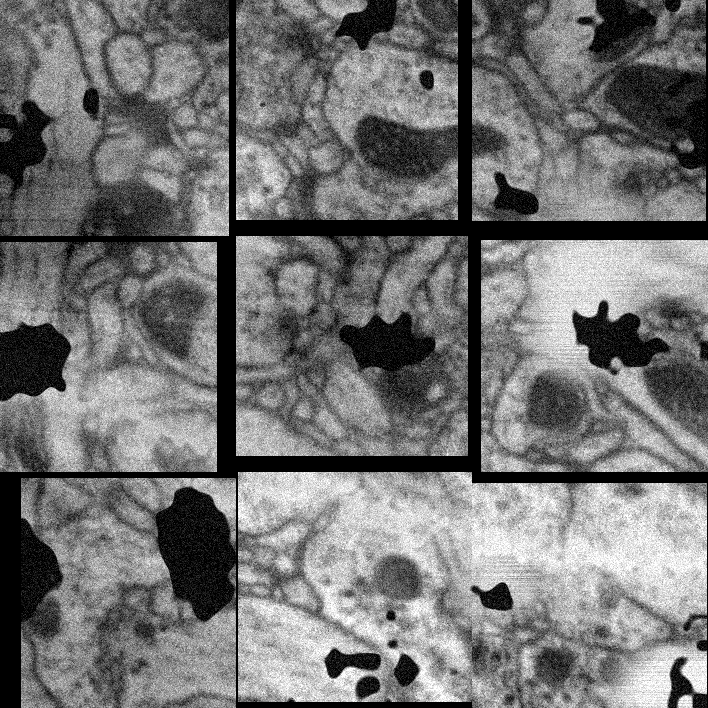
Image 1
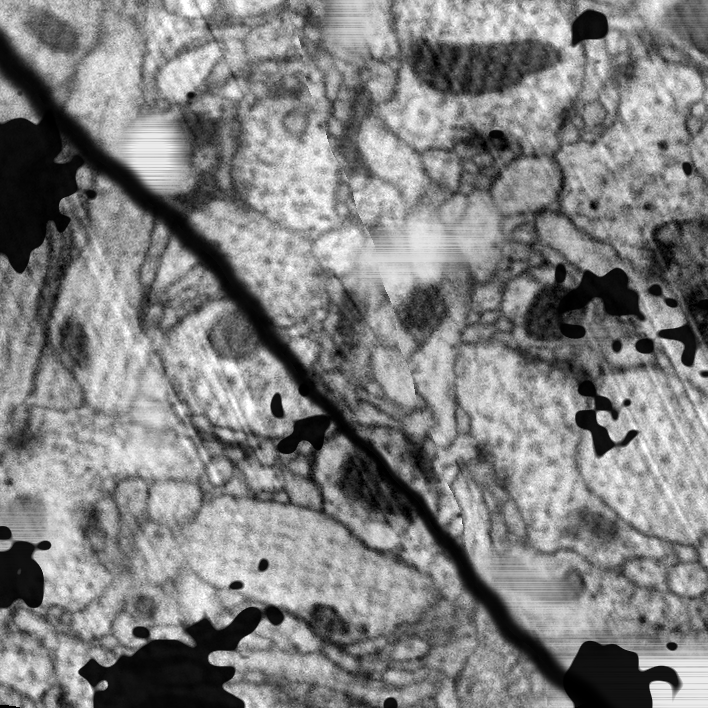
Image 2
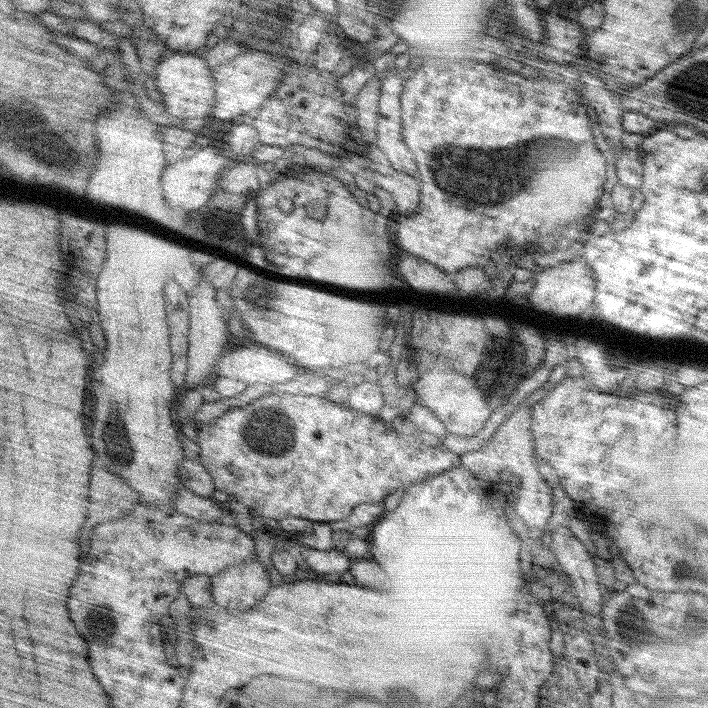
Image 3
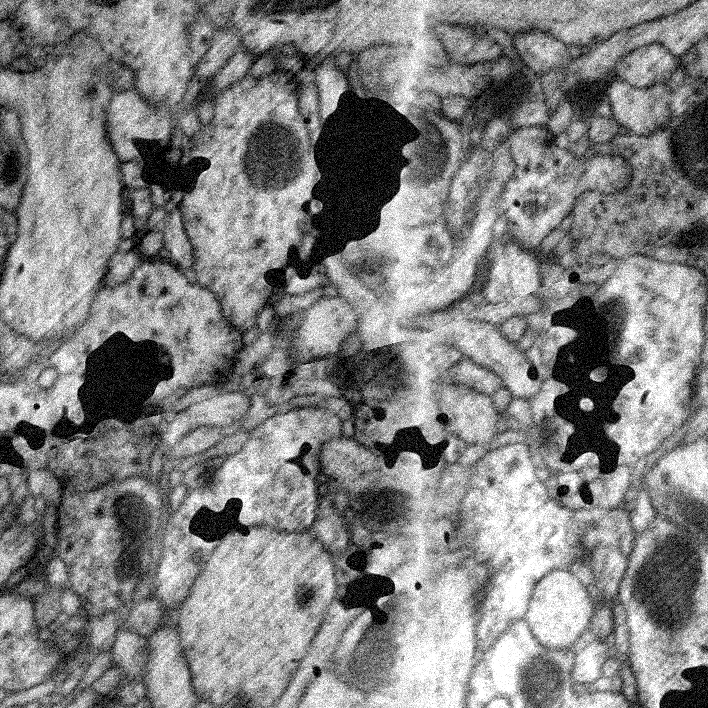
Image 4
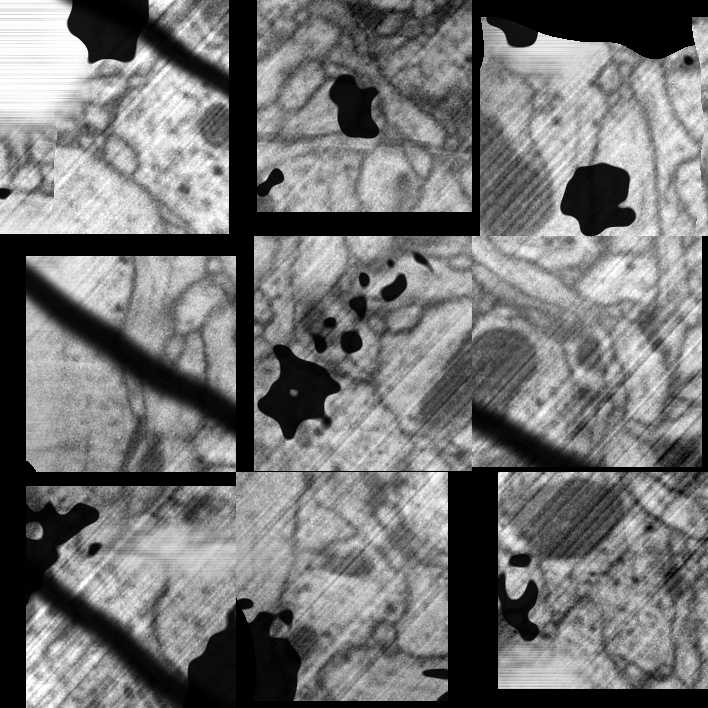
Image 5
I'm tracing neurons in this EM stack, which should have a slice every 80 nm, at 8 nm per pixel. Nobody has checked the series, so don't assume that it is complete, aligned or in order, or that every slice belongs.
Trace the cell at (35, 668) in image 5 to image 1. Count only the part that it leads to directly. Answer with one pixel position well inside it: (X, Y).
(373, 568)

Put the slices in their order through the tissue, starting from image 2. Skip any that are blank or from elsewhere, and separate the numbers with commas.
2, 3, 1, 4, 5

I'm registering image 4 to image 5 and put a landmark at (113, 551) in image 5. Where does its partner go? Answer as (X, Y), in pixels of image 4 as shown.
(316, 468)

